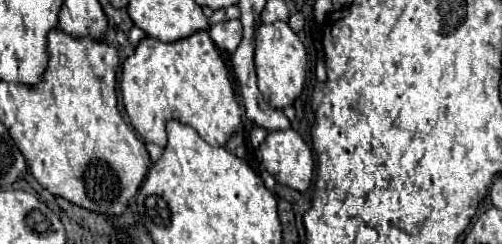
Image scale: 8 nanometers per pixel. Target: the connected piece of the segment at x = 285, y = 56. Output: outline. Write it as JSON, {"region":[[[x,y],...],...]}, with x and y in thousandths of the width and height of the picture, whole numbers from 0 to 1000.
{"region":[[[544,90],[520,98],[512,131],[512,189],[508,189],[508,287],[512,287],[512,344],[540,443],[564,451],[568,434],[584,426],[584,410],[600,385],[608,344],[608,189],[592,156],[592,139],[576,115],[572,90]]]}

